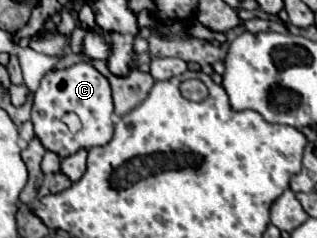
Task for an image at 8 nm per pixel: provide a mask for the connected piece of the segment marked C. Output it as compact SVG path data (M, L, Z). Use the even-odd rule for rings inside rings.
M79 62L61 70L49 70L37 92L35 92L35 102L31 110L31 120L35 126L35 134L43 142L43 146L59 158L65 158L69 154L75 154L77 150L93 148L93 146L103 146L111 140L113 136L113 102L111 102L111 86L109 80L91 64ZM67 112L75 112L81 120L81 130L71 132L67 130L63 116Z

